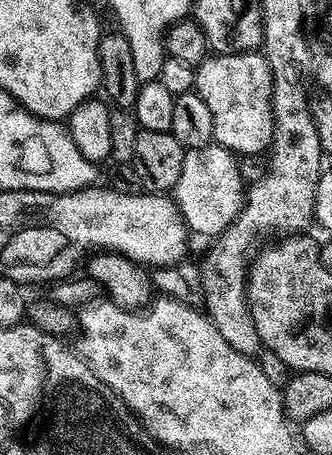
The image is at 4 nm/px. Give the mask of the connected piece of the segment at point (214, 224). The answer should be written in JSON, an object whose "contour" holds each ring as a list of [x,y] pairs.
{"contour":[[[218,144],[201,149],[189,149],[182,159],[182,175],[174,190],[174,200],[180,214],[193,234],[201,233],[207,239],[219,238],[226,226],[232,224],[244,205],[246,182],[240,174],[237,154]]]}

